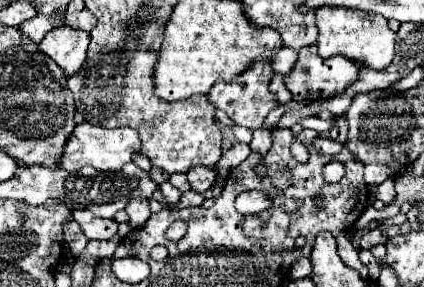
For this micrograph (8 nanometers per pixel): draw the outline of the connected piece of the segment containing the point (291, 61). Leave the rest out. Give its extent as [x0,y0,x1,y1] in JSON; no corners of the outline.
[273,48,297,74]

